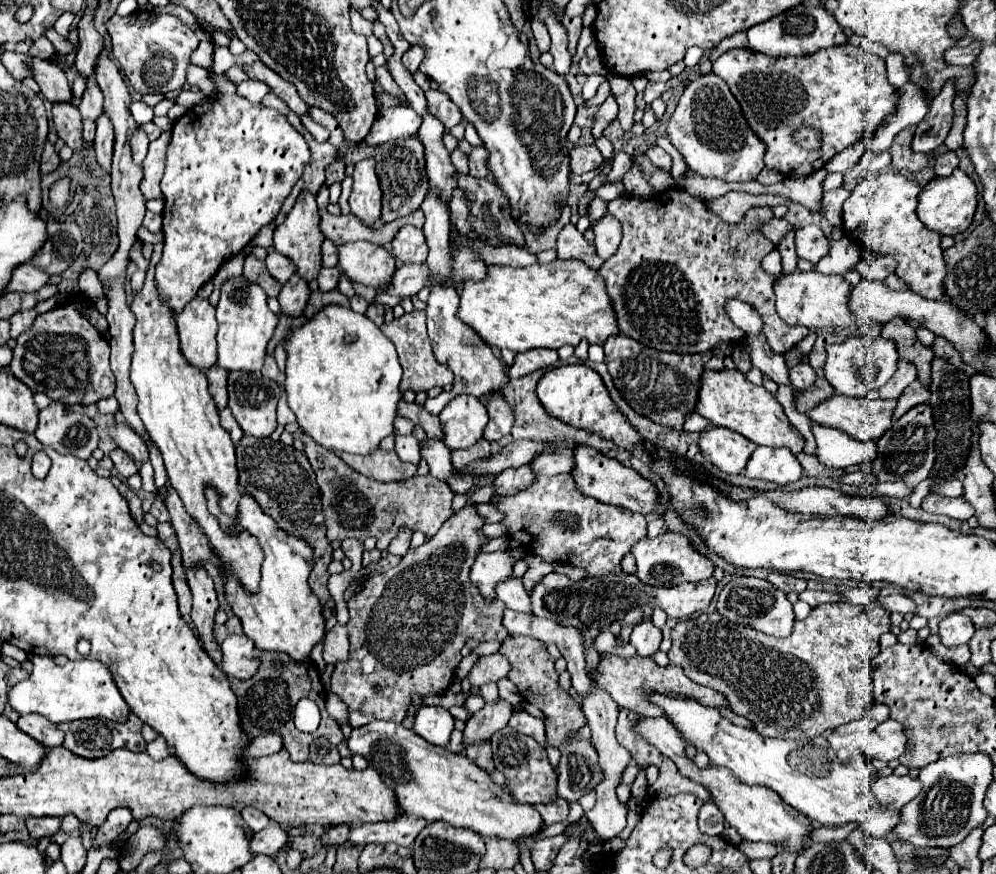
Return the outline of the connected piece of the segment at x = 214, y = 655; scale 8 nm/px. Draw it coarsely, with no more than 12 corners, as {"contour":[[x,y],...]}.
{"contour":[[204,567],[186,571],[192,623],[210,659],[222,667],[214,639],[218,597]]}

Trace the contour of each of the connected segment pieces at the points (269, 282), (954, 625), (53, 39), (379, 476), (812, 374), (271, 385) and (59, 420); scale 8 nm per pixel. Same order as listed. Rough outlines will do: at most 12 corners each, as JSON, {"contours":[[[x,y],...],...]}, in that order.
{"contours":[[[248,255],[244,275],[260,283],[268,297],[278,297],[280,285],[266,271],[264,261]],[[950,613],[940,621],[938,637],[944,647],[970,641],[970,617]],[[54,29],[46,31],[48,41],[56,53],[74,53],[74,47],[66,37],[58,35]],[[394,451],[338,453],[352,469],[376,481],[400,481],[416,473]],[[808,363],[790,367],[794,389],[810,387],[816,371]],[[228,371],[228,407],[246,435],[276,429],[278,383]],[[62,403],[40,411],[40,443],[90,459],[98,447],[92,417]]]}

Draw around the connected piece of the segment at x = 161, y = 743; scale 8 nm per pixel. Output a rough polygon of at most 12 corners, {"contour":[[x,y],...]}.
{"contour":[[164,737],[148,743],[148,751],[154,759],[168,757],[168,745]]}

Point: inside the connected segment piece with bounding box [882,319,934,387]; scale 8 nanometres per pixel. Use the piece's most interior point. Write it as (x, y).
(909, 348)

